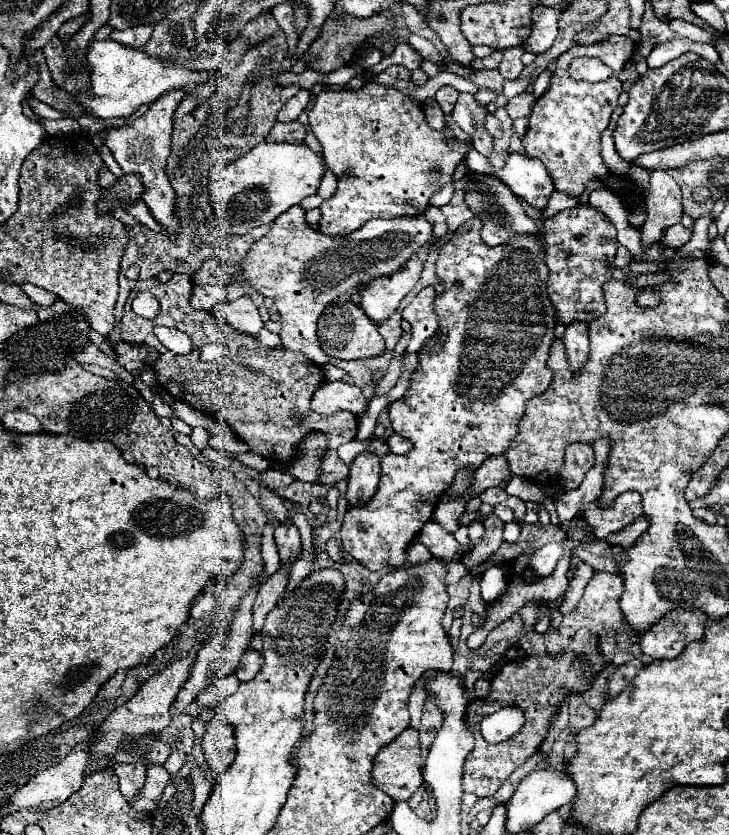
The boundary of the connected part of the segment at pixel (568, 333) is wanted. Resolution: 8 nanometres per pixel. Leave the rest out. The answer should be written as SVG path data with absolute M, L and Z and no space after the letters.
M573 322L565 330L565 352L567 352L567 362L571 366L571 372L579 374L583 362L589 356L589 328L585 322Z

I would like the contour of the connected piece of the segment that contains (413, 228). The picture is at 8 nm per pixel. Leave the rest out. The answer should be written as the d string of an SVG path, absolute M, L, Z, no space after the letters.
M301 206L289 208L285 214L281 214L273 224L267 236L263 236L259 242L255 242L249 250L249 254L243 260L243 276L249 280L251 288L259 292L265 298L271 298L277 306L279 320L283 324L281 340L283 346L289 350L303 352L311 362L323 366L329 364L331 358L321 350L317 340L317 318L321 316L323 308L335 300L341 294L347 294L353 288L359 288L363 282L393 274L403 262L423 244L427 244L433 238L433 226L425 216L413 216L413 218L393 218L393 220L369 220L365 226L355 230L353 234L341 236L341 238L329 238L305 222L305 210Z

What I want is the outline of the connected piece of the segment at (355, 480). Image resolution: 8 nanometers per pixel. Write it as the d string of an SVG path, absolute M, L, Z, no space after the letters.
M361 454L349 470L347 502L349 506L365 506L379 486L379 458L375 454Z

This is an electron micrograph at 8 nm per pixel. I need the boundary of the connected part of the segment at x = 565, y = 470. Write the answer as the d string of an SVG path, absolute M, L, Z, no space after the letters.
M573 442L567 446L565 450L565 462L561 466L561 486L565 490L573 490L577 488L585 474L589 472L589 468L593 468L593 446L585 444L585 442Z

